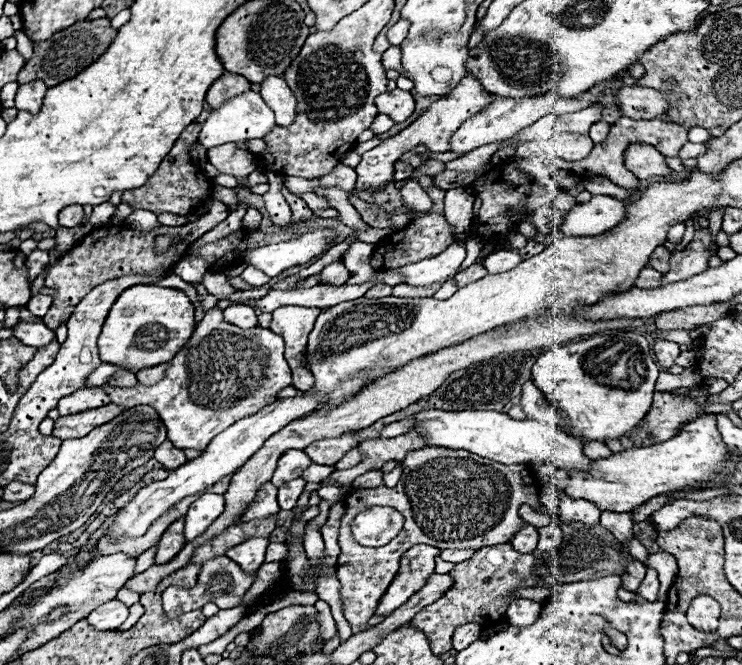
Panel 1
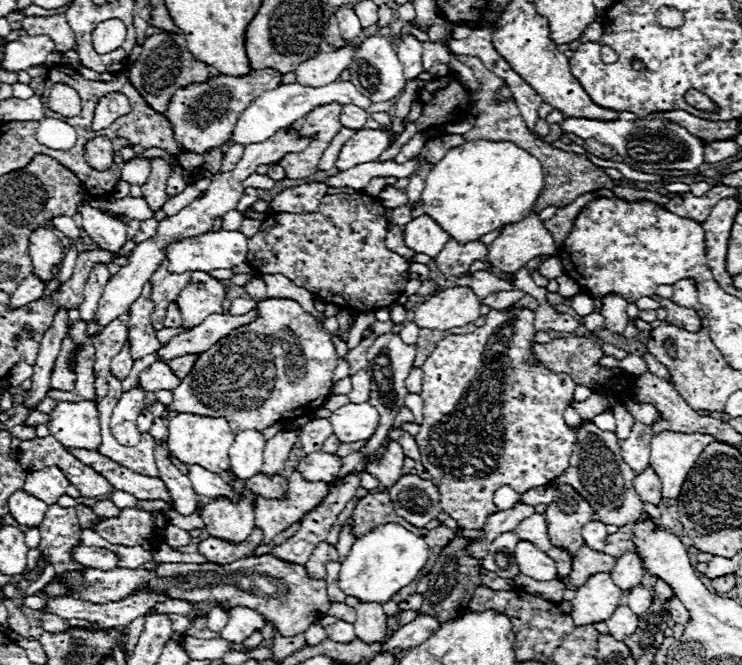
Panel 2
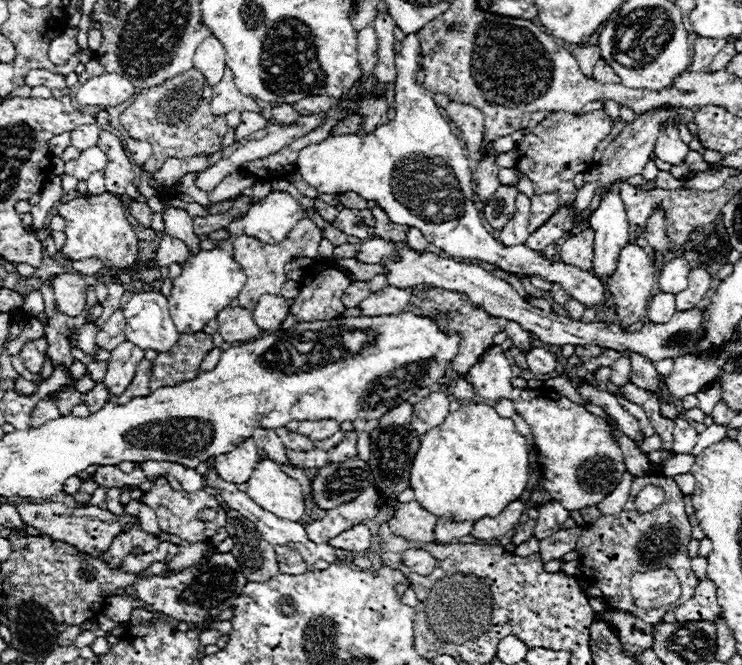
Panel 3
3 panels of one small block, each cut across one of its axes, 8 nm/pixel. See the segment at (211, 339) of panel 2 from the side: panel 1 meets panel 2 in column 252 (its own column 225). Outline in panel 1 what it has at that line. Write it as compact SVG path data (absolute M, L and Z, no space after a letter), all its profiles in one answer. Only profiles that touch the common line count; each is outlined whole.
M232 304L224 310L224 318L226 322L234 324L234 326L240 326L240 328L254 328L258 322L256 322L256 312L252 306L246 306L246 304Z

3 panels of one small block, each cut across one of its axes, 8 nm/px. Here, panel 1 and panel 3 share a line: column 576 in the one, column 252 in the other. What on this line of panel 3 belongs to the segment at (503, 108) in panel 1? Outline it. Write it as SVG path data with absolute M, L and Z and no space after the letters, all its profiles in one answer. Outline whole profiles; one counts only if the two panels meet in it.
M226 68L224 78L212 88L212 100L210 100L212 112L214 114L228 114L230 110L250 110L250 112L260 112L256 100L252 96L242 94L236 84L232 82L232 72Z

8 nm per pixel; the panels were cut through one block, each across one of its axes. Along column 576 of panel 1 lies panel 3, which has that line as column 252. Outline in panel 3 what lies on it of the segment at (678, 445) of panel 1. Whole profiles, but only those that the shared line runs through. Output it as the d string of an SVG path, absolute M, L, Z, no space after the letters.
M260 460L252 478L248 480L246 494L254 498L264 510L278 518L298 522L304 512L304 496L300 484L284 474L272 460Z

